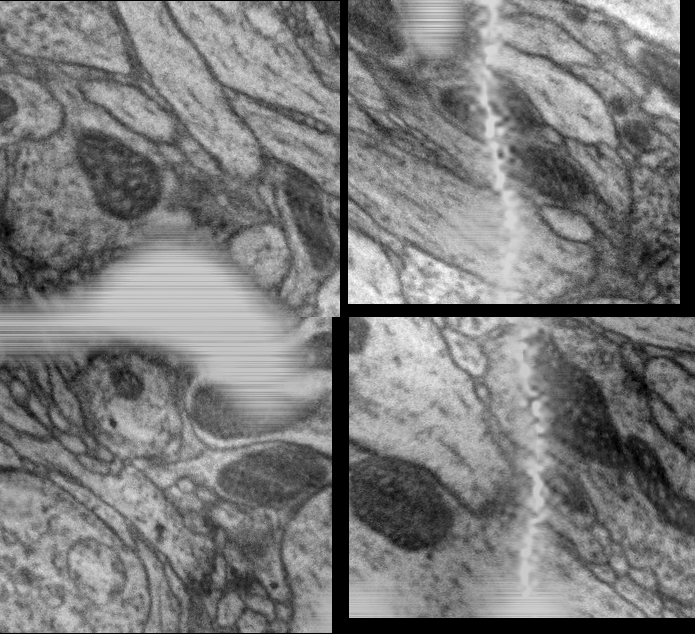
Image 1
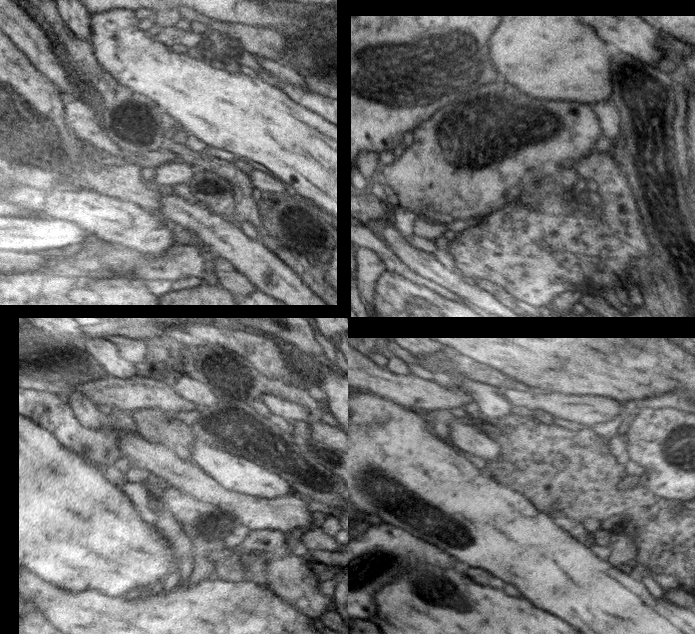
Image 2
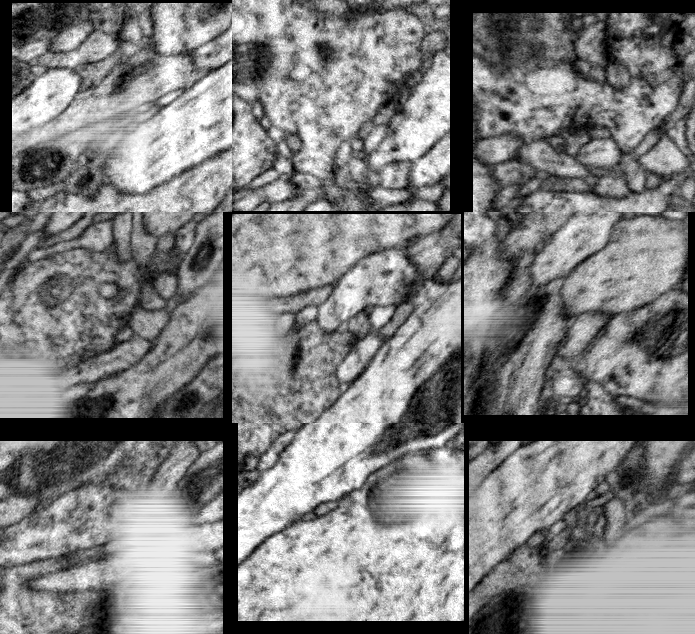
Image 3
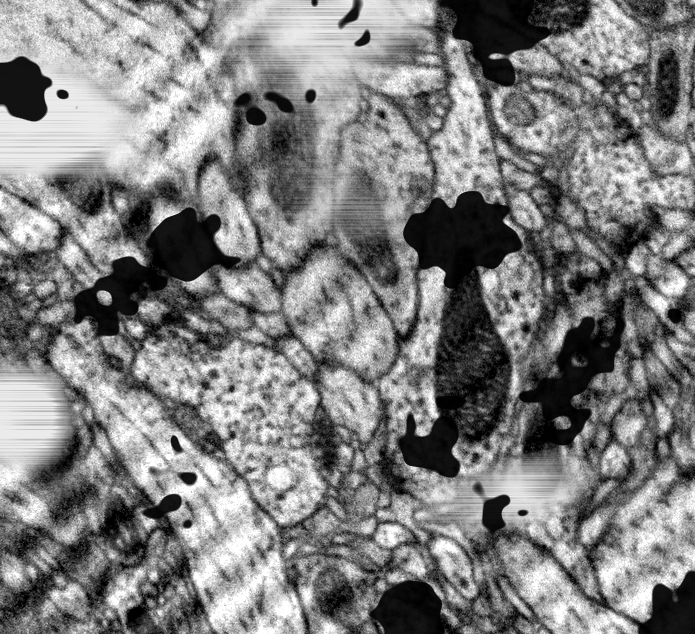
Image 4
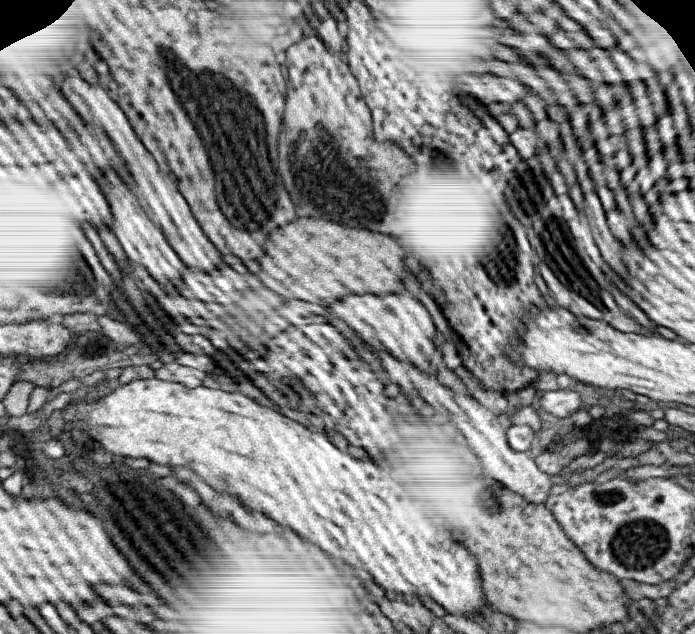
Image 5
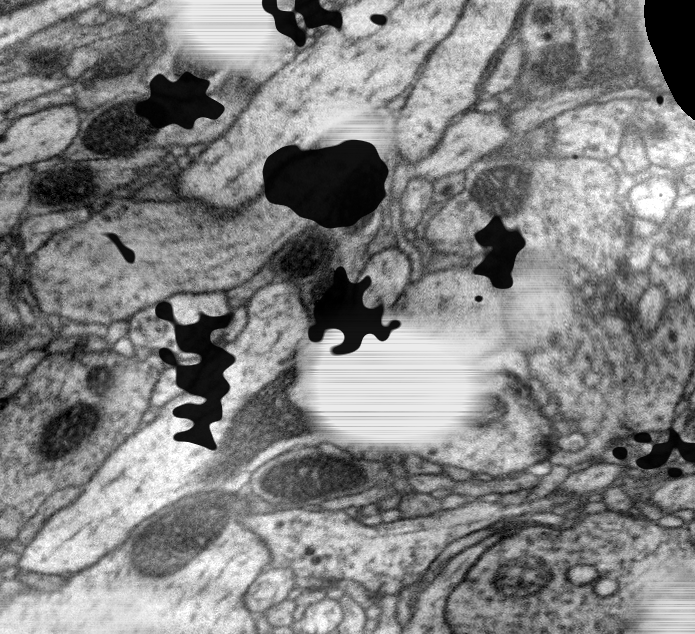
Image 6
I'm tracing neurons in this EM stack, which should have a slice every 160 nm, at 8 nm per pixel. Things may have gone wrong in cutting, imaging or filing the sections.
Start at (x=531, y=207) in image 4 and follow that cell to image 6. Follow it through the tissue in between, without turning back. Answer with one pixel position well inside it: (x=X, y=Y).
(x=321, y=618)

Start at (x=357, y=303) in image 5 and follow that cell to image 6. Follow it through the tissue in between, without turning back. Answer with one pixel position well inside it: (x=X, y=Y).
(x=383, y=279)

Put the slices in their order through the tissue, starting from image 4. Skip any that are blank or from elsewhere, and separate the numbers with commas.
4, 5, 2, 3, 6, 1

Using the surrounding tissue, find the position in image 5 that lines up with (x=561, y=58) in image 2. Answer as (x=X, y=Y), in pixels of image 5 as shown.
(x=323, y=256)

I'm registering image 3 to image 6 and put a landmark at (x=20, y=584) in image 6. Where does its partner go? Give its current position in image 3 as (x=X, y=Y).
(x=273, y=504)

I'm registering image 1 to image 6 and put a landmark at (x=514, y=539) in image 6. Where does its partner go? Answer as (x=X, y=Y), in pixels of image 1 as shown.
(x=102, y=527)

